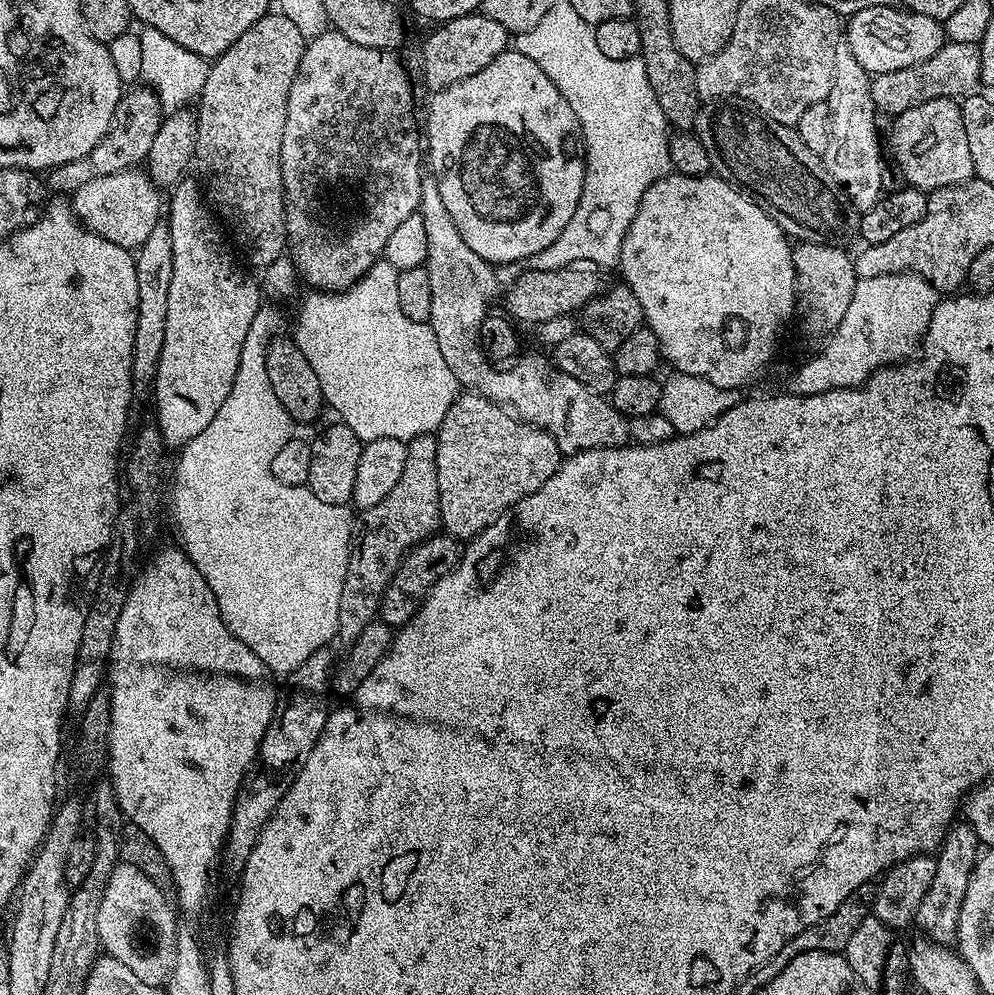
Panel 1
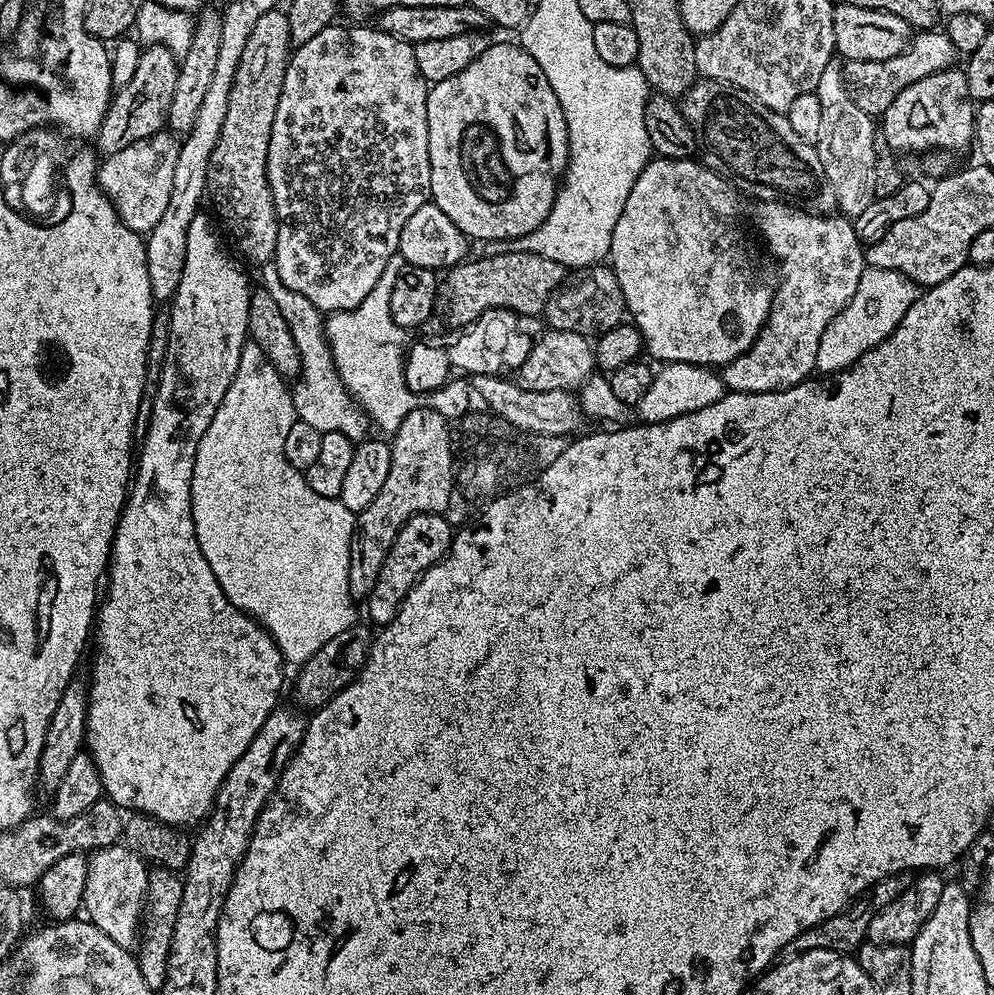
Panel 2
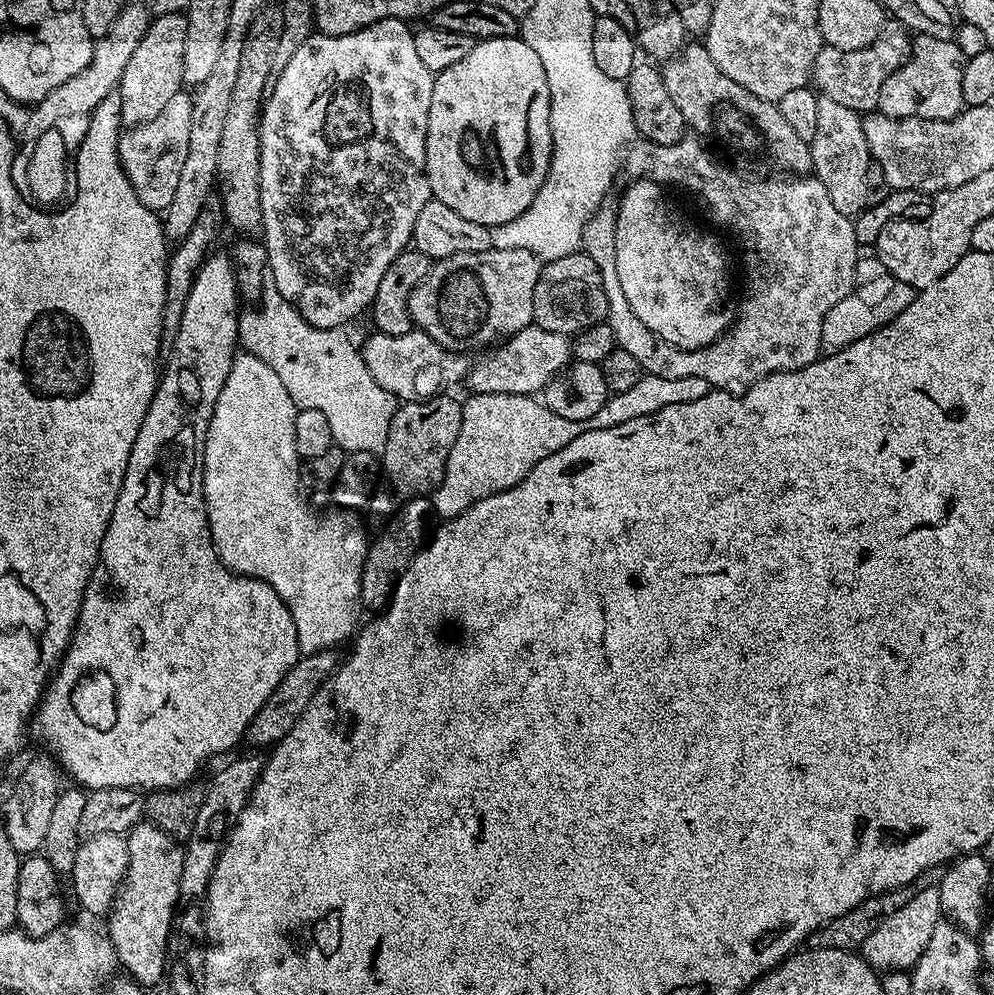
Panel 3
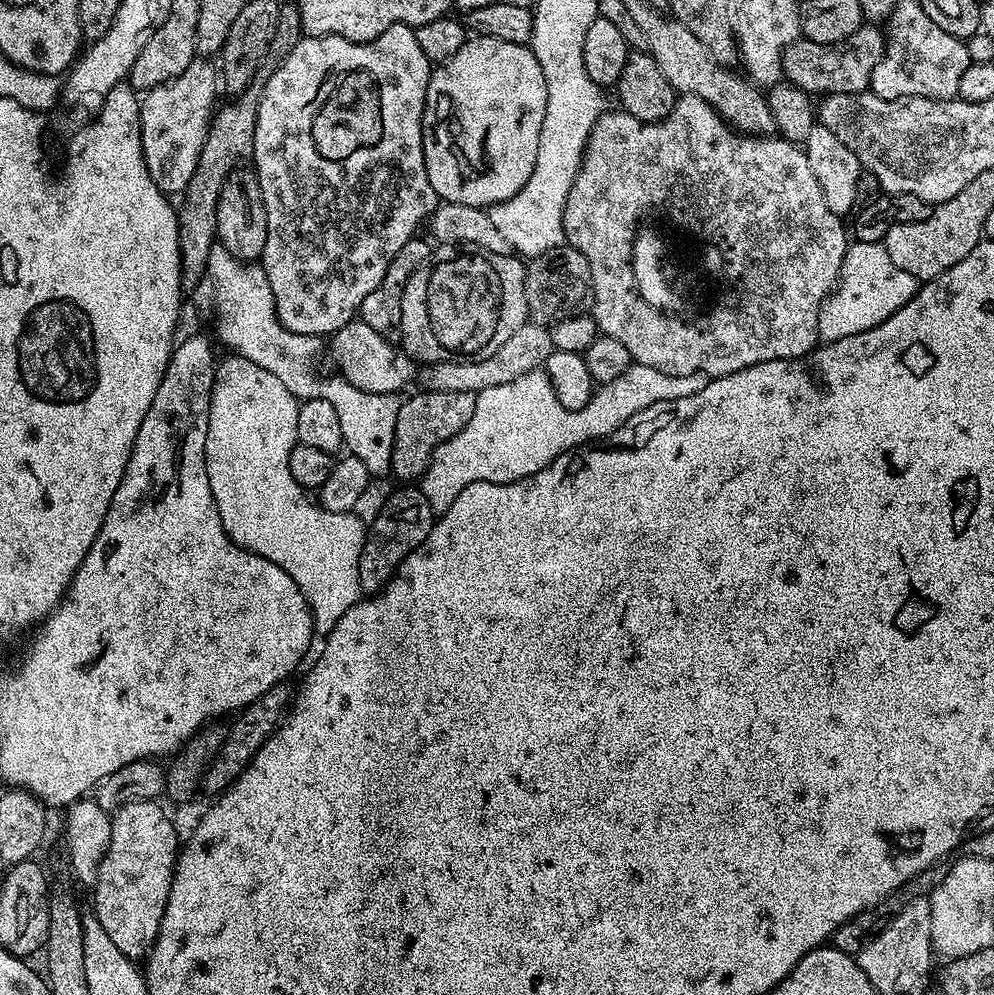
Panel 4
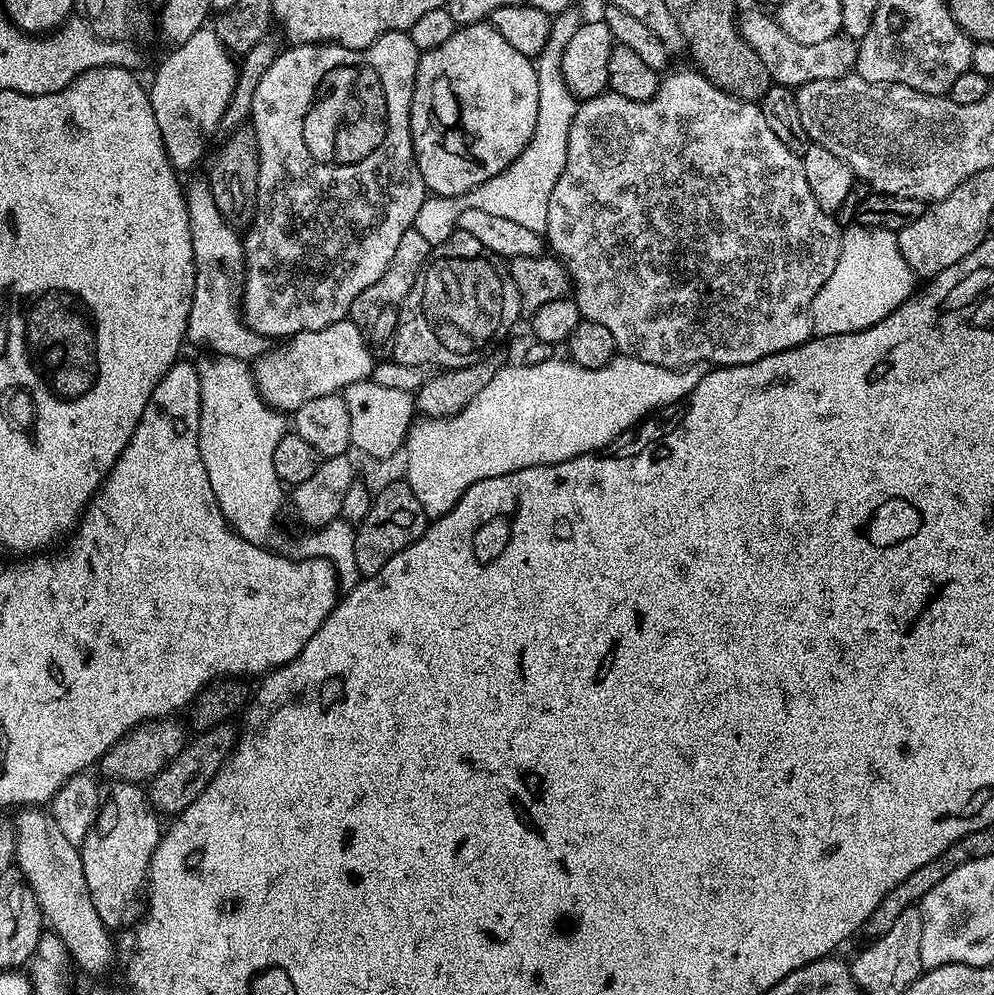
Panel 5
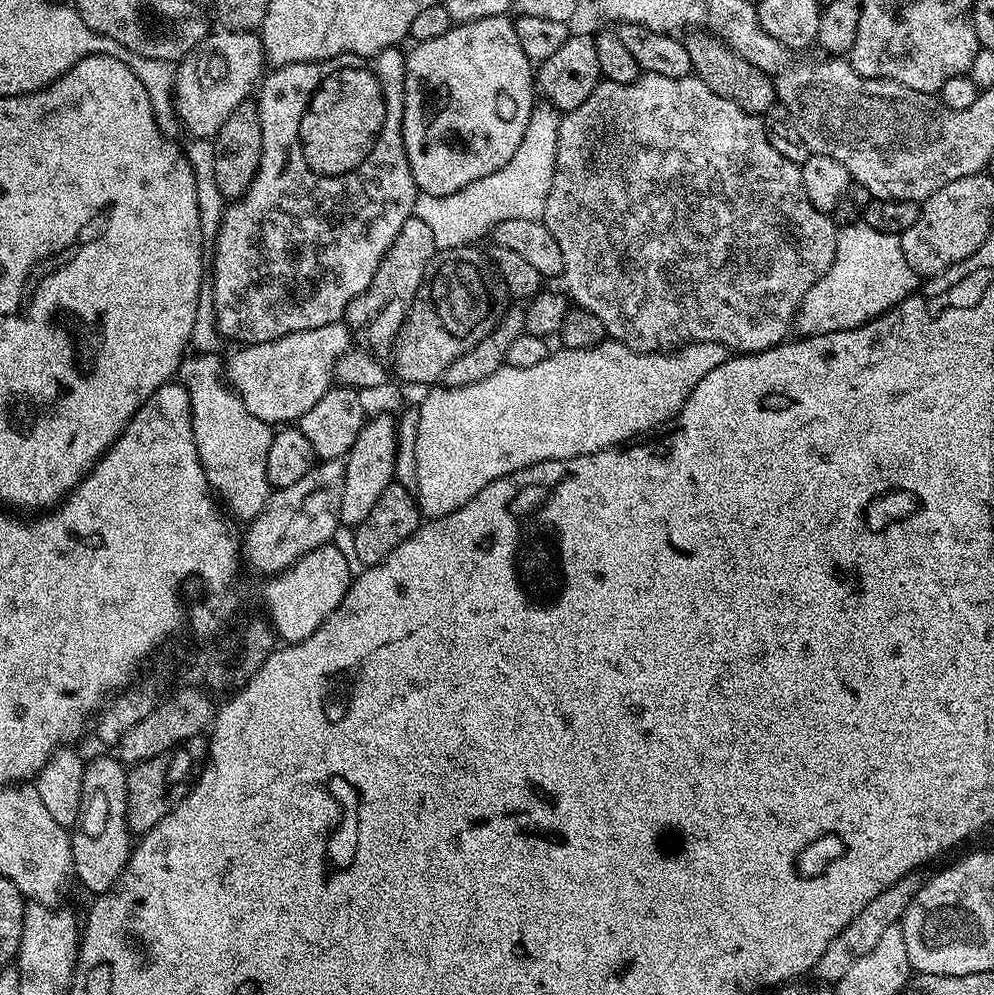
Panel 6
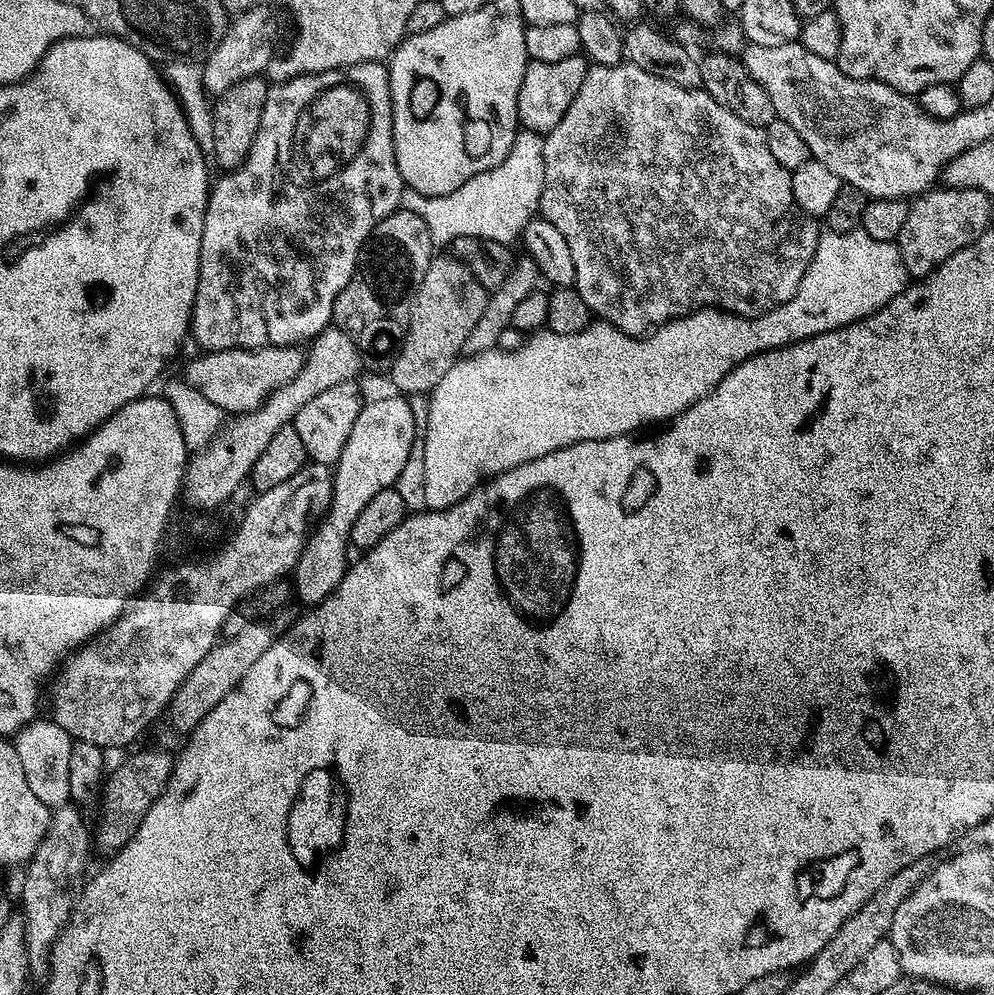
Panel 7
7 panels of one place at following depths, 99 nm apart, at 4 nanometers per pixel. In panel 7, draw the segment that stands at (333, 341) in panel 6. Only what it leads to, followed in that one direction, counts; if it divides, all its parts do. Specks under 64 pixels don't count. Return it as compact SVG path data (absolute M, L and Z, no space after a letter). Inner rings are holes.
M271 344L265 348L235 348L221 352L204 352L196 356L182 372L183 379L194 386L204 398L210 398L225 414L249 412L258 406L274 390L298 374L304 365L305 353L294 344L278 346Z

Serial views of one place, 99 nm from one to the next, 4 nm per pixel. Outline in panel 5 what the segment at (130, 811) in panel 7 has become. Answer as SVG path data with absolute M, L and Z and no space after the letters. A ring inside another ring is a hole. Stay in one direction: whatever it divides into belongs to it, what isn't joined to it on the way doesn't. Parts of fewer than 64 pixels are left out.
M231 723L219 724L210 730L199 733L196 741L189 743L173 758L167 768L157 774L146 788L146 796L157 813L173 812L179 814L186 810L210 786L210 782L218 774L218 770L228 760L232 749L236 747L237 729Z

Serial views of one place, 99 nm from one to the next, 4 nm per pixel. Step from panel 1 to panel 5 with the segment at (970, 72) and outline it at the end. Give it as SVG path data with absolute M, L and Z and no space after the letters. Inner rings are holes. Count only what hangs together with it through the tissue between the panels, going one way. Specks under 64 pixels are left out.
M748 8L745 12L743 9L738 16L738 27L750 50L762 58L772 83L780 84L783 88L795 90L806 82L837 80L855 69L857 41L843 34L826 38L826 42L797 42L795 38L790 38L790 34L786 34L786 30L782 30L782 26L771 15L766 16L758 8Z

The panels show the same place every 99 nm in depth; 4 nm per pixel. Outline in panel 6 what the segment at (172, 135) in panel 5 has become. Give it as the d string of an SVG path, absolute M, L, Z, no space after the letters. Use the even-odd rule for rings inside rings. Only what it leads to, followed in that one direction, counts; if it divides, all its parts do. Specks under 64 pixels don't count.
M216 30L179 61L177 68L177 114L189 137L212 138L240 103L253 95L266 68L264 47L256 32Z

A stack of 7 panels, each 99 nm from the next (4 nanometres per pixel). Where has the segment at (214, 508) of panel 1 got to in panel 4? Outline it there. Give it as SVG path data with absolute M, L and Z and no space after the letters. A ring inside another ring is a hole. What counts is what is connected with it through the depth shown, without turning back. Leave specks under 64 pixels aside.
M235 354L227 355L226 359L223 357L217 363L216 377L212 387L212 401L210 402L210 422L206 430L206 450L204 451L206 474L210 478L210 490L214 494L214 502L218 506L218 514L222 518L222 526L228 537L240 548L250 550L254 554L274 562L274 566L282 566L282 570L286 570L286 574L290 574L290 578L294 578L294 582L298 584L298 590L302 590L302 594L310 606L313 629L317 633L327 634L334 630L334 626L338 626L338 618L342 618L342 614L346 614L346 610L350 610L350 606L359 604L362 599L360 579L358 578L358 562L364 545L366 524L365 521L362 522L356 517L355 511L335 512L334 510L326 510L319 503L314 502L311 495L305 498L304 504L292 504L292 508L284 508L284 504L280 504L280 480L288 480L290 468L284 468L284 464L272 464L272 448L252 448L252 444L272 444L272 392L268 392L268 374L269 372L263 370L262 366L257 366L249 359Z

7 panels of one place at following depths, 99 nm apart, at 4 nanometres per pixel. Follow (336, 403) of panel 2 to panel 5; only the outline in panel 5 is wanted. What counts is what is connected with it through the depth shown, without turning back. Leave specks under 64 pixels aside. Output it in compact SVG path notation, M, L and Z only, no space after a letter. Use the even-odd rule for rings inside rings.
M192 180L183 185L186 214L190 222L190 242L194 246L194 294L188 319L189 345L205 348L214 356L229 356L255 362L269 351L270 344L244 324L242 289L244 287L244 242L241 233L222 218L214 203L211 183ZM362 382L345 389L344 397L350 411L352 445L356 450L384 460L403 447L416 416L413 393L378 386L374 382Z

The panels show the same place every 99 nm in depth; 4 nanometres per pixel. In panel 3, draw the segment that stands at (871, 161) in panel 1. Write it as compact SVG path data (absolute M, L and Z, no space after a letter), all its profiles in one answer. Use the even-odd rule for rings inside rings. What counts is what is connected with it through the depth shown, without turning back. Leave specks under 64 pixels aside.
M817 95L818 130L814 130L814 138L810 142L812 149L812 172L815 179L826 186L826 194L830 194L830 202L838 214L855 218L868 207L866 202L866 166L870 162L868 143L864 133L864 121L861 113L850 110L850 106L841 106L834 98Z

